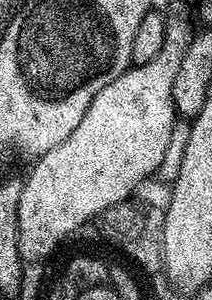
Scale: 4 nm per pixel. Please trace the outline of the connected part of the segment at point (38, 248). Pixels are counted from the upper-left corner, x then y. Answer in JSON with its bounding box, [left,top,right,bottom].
[18,17,195,264]

